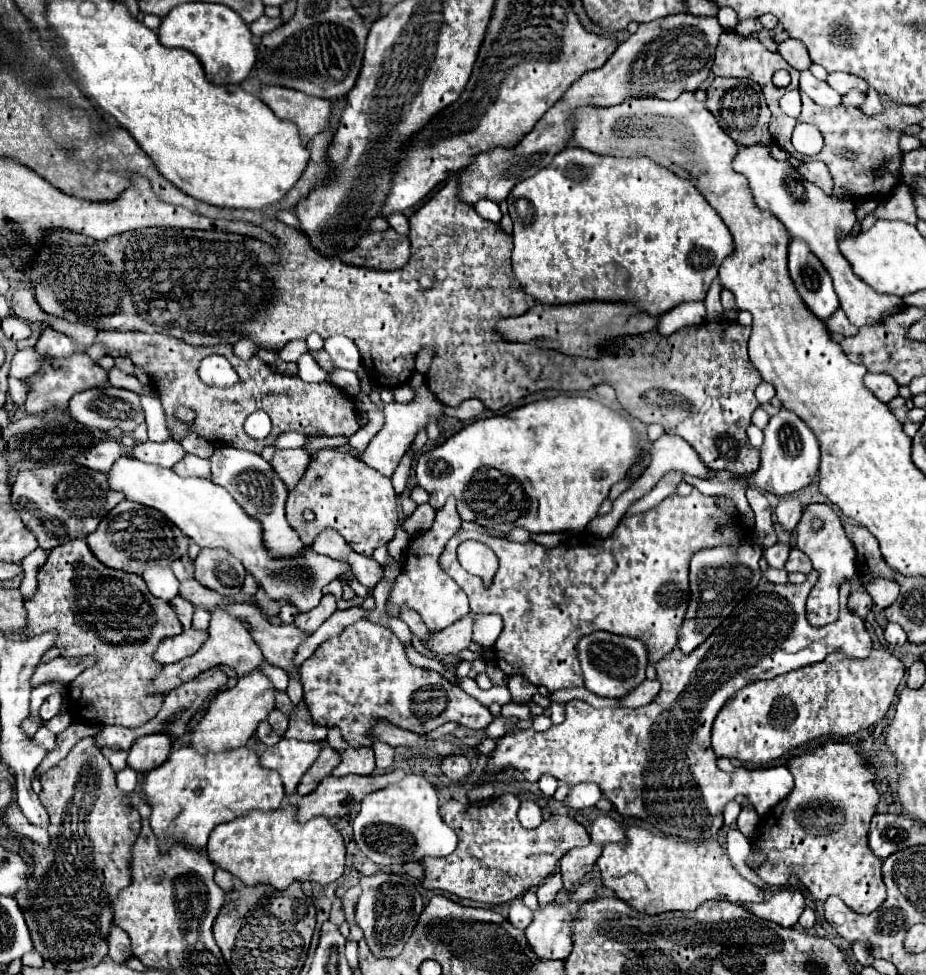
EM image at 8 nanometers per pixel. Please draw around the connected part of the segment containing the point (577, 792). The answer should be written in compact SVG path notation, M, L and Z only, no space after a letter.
M579 784L571 788L567 800L563 800L563 806L571 810L585 810L595 806L599 798L601 798L601 790L597 784Z

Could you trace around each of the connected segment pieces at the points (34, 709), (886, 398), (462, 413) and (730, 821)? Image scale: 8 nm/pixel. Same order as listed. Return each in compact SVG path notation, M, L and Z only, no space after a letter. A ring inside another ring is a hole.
M47 682L47 684L33 688L33 692L31 692L31 716L39 714L39 708L49 694L61 692L61 690L65 690L65 684L61 684L61 682Z
M867 372L865 374L865 386L881 400L881 402L891 402L897 392L899 392L899 386L897 382L889 376L889 374L871 374Z
M467 400L455 408L445 408L447 416L453 416L453 418L459 418L459 420L473 420L477 418L481 412L485 410L485 406L479 402L479 400Z
M731 800L725 806L725 826L733 826L735 820L737 820L737 816L739 816L739 812L741 812L741 806L735 800Z

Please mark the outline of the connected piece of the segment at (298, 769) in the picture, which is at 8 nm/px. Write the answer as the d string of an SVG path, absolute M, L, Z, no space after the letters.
M281 738L277 746L267 748L263 752L261 764L263 768L279 772L285 786L285 794L293 796L297 792L297 784L301 782L309 766L317 760L319 752L319 742L297 742Z

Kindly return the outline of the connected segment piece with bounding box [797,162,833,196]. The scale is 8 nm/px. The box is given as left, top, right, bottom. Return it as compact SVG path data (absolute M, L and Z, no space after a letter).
M805 162L801 168L797 168L809 182L819 186L825 194L833 194L833 178L823 162Z

